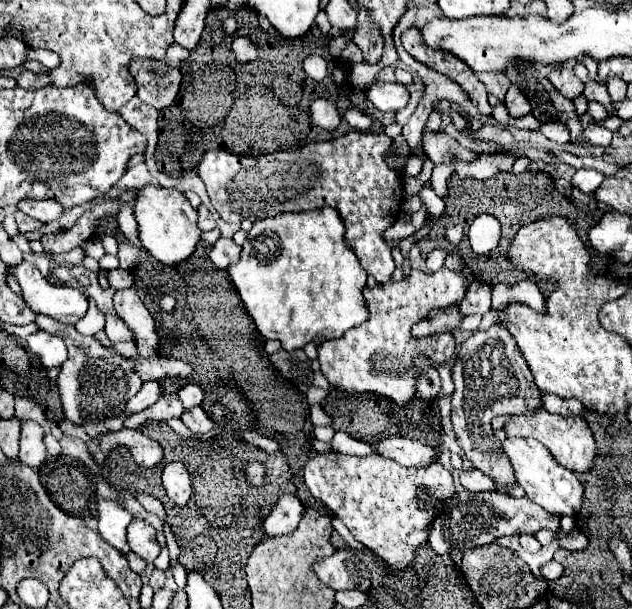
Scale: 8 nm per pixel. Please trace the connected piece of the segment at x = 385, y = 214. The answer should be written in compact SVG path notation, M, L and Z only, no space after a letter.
M349 132L331 142L313 142L305 144L299 150L279 150L263 156L239 156L225 150L207 150L197 166L197 174L207 186L213 208L225 222L241 222L241 220L263 220L269 216L277 216L281 212L303 212L315 210L321 206L331 206L341 212L341 218L347 224L345 240L355 250L361 266L373 276L379 284L387 282L395 270L395 262L391 258L391 248L387 246L383 232L399 218L399 210L405 200L403 190L403 172L395 170L387 162L387 152L391 150L393 140L385 134L365 134L365 132Z

